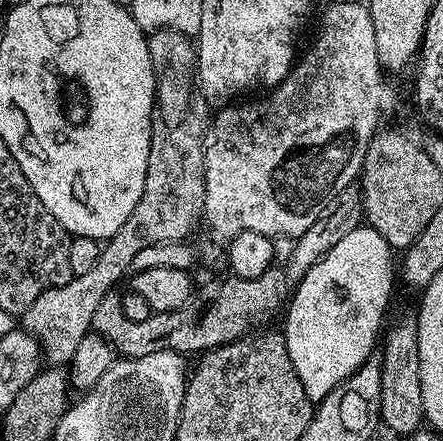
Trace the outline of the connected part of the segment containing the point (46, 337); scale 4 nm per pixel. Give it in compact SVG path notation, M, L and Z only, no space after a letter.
M156 29L147 38L147 46L149 47L149 59L155 68L155 111L151 119L151 146L149 147L149 163L145 171L145 187L141 191L141 199L137 199L137 207L133 207L133 215L129 215L129 219L125 219L125 223L121 223L121 231L117 231L117 235L108 237L105 244L100 248L97 255L97 263L91 268L86 275L77 275L72 277L69 283L65 283L56 289L49 291L41 291L41 295L37 295L37 300L32 303L26 311L21 314L22 328L26 329L28 333L35 336L35 340L39 342L39 348L42 356L47 357L52 366L63 367L66 366L73 359L73 351L77 351L77 346L81 344L81 339L85 339L85 335L92 332L91 324L93 323L93 311L97 311L97 307L101 303L101 299L105 299L105 295L112 292L116 288L115 284L122 279L126 278L131 273L131 264L134 257L144 249L149 247L152 243L173 243L174 241L187 241L190 238L190 233L194 231L195 224L201 221L203 217L203 200L205 199L205 171L203 170L203 154L205 152L205 134L209 129L209 113L207 117L207 109L209 103L205 99L203 90L199 88L197 80L197 65L196 57L197 51L189 51L190 45L193 44L192 38L186 33L177 31L176 29Z

